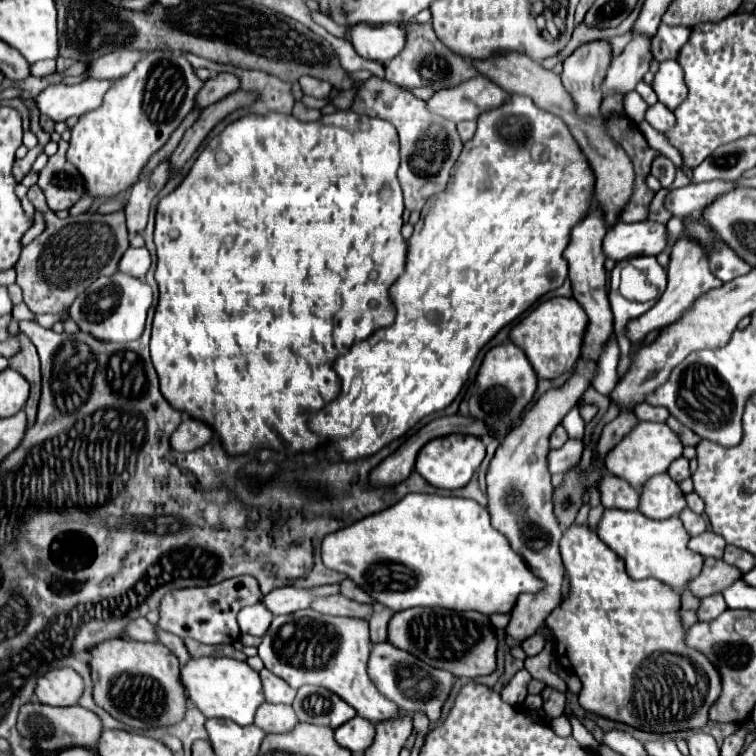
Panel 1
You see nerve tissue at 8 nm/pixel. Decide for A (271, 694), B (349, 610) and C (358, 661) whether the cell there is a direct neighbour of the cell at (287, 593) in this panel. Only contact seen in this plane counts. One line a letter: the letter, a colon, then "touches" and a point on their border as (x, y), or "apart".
A: apart
B: touches (322, 596)
C: touches (292, 612)

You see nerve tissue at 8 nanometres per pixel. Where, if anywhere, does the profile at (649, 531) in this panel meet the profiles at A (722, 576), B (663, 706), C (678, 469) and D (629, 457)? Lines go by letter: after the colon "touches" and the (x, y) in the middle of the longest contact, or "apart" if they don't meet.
A: touches (698, 574)
B: touches (627, 571)
C: apart
D: apart

